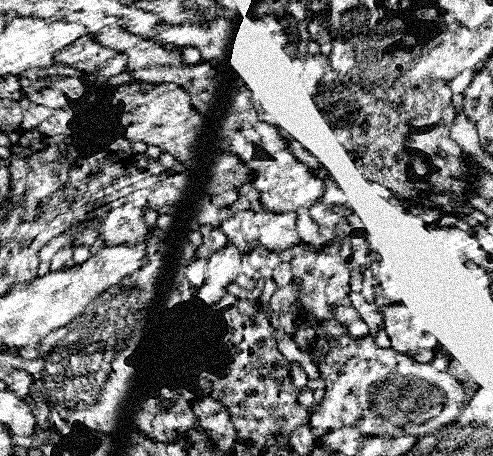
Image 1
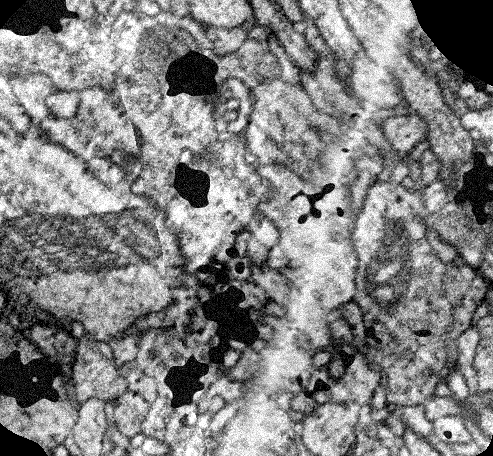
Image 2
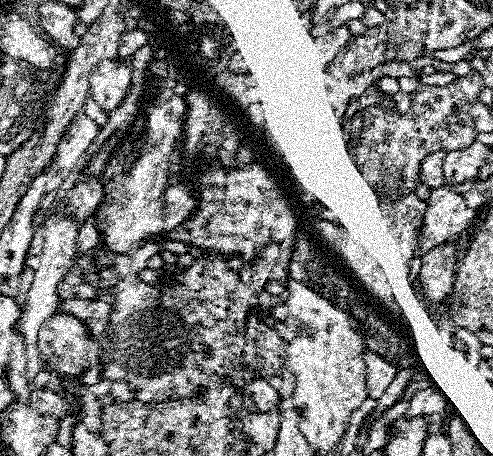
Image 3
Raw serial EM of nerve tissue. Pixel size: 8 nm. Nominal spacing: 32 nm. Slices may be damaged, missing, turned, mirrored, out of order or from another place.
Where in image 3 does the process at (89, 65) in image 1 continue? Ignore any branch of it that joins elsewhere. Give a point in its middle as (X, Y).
(18, 287)

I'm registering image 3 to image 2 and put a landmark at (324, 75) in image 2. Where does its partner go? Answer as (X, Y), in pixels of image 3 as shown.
(66, 212)

